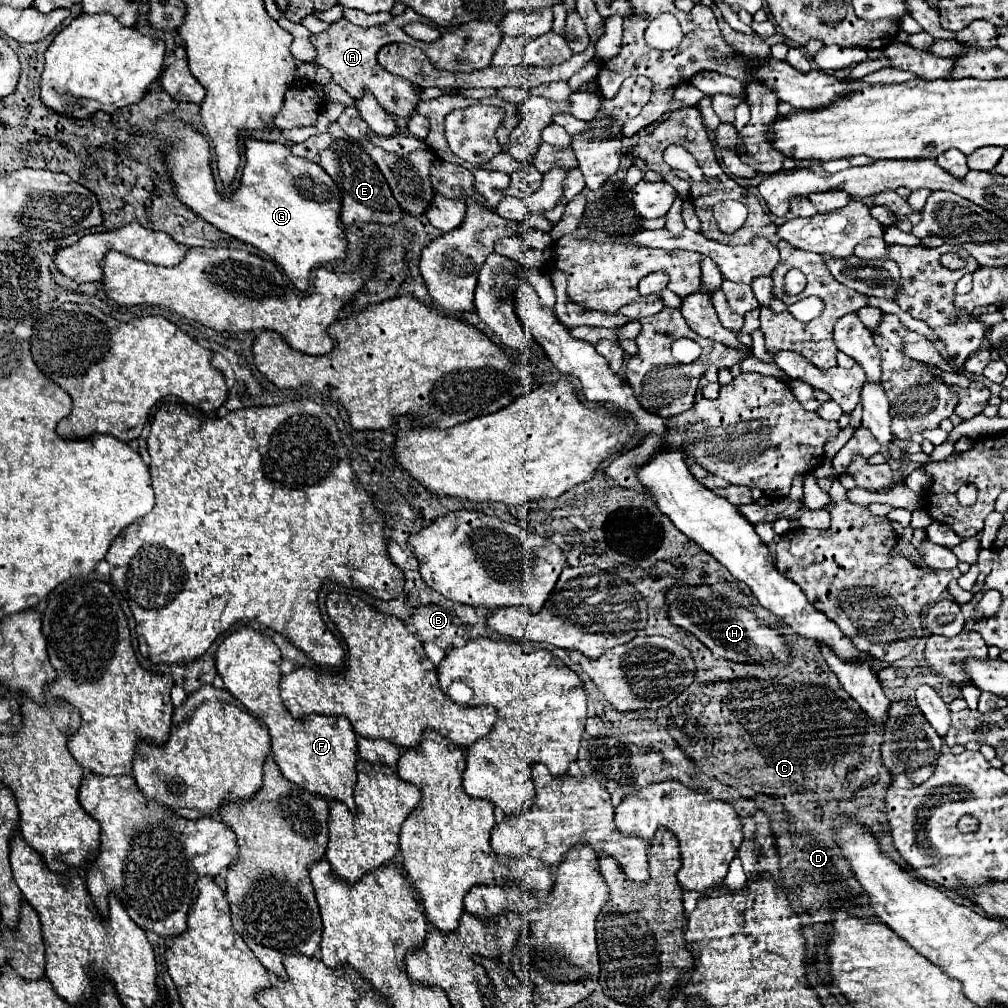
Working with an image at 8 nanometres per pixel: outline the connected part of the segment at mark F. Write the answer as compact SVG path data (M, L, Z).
M239 627L223 639L215 653L215 665L231 695L243 703L247 711L253 711L271 733L271 753L281 773L295 785L317 793L325 799L339 799L351 811L357 811L353 801L355 789L355 759L357 759L357 735L349 719L339 715L305 715L301 719L291 717L281 695L281 651L261 631L251 627Z

